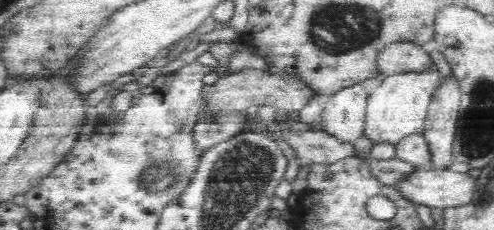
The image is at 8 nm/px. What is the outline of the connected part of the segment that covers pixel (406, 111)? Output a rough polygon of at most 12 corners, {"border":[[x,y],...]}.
{"border":[[439,71],[388,75],[366,97],[362,135],[423,133]]}

